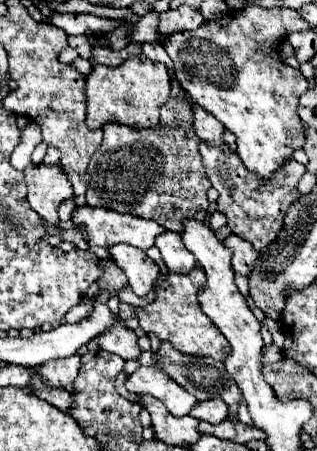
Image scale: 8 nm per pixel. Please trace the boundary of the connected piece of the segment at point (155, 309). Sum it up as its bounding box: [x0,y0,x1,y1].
[132,266,230,362]

